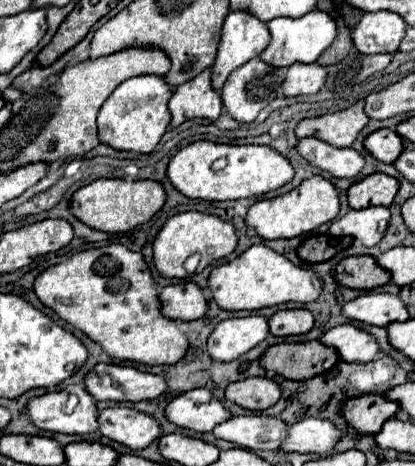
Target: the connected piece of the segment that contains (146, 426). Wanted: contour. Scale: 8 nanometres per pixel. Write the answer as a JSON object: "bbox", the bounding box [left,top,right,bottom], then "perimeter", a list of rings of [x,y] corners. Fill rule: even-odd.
{"bbox":[100,408,162,450],"perimeter":[[[106,408],[100,412],[100,434],[128,446],[130,450],[140,450],[150,446],[162,436],[162,428],[154,416],[136,412],[134,408]]]}

